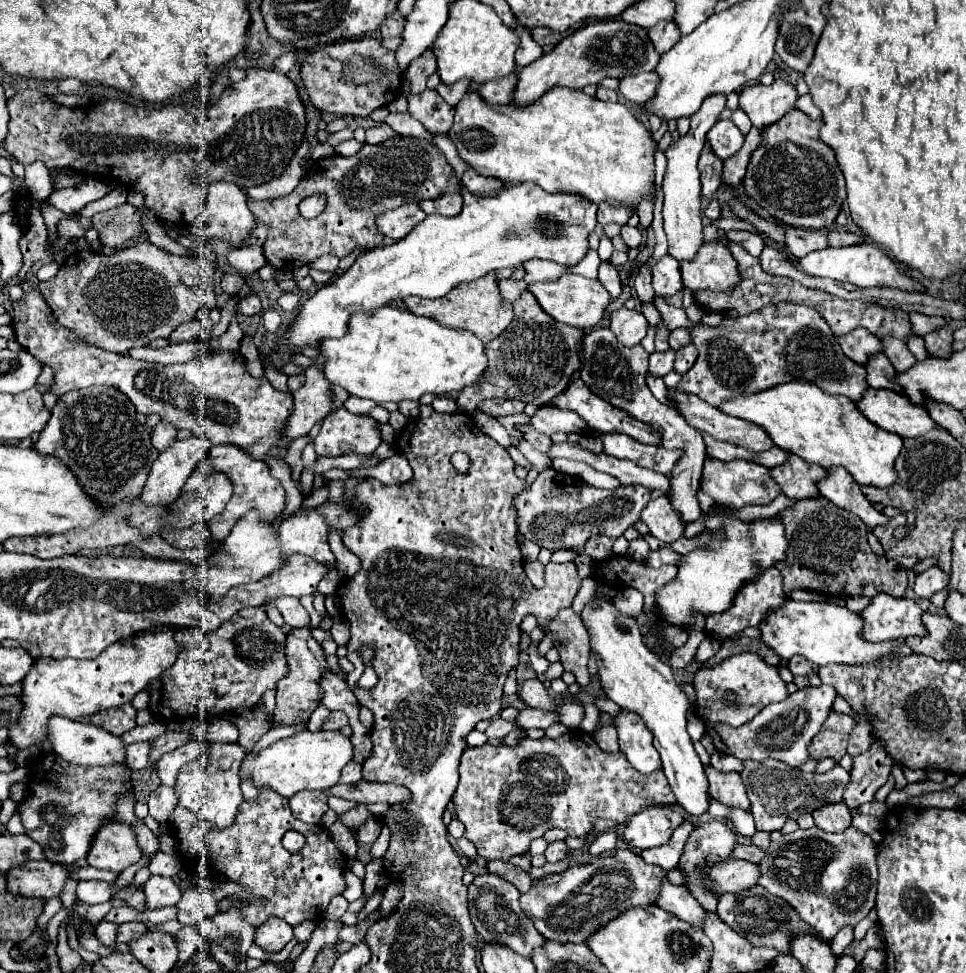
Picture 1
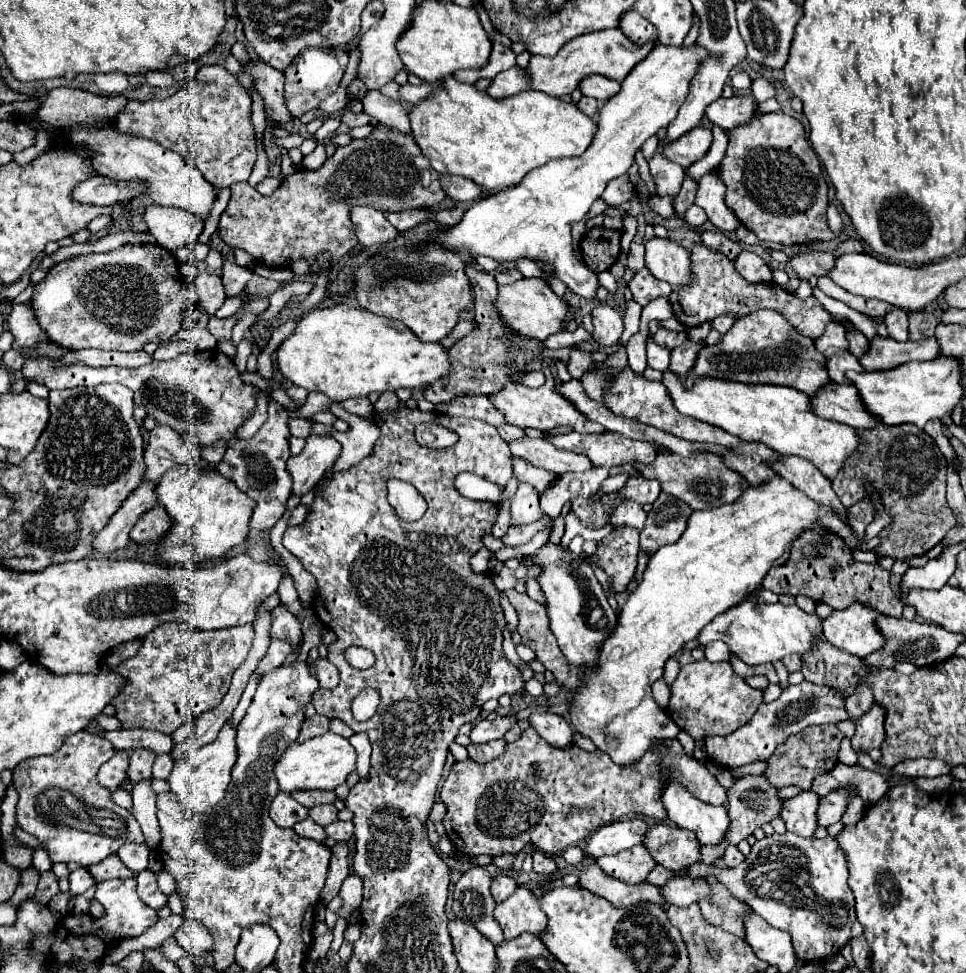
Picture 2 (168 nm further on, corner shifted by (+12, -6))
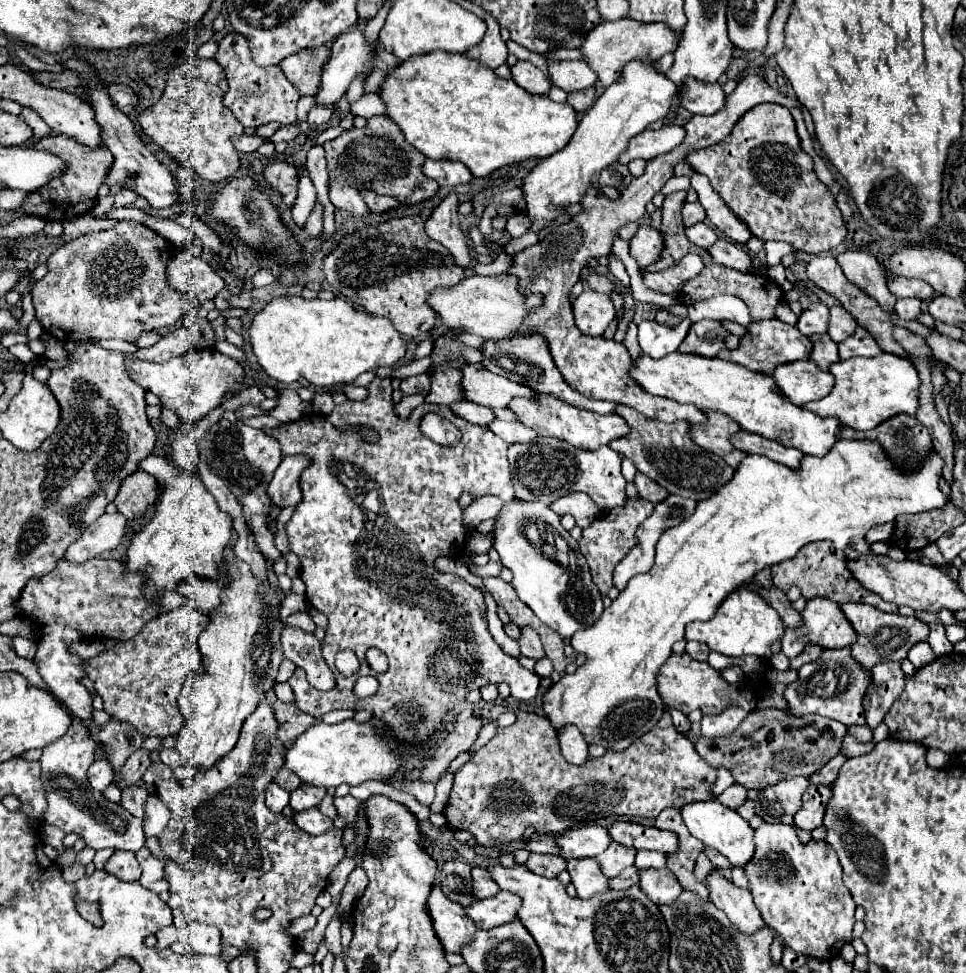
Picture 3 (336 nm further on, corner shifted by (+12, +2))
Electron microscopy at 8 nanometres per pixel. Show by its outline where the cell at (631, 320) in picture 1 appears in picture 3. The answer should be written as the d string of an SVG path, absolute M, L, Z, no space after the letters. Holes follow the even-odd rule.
M583 291L573 301L573 313L577 327L591 337L603 335L609 323L615 319L615 307L611 303L611 297L597 291Z

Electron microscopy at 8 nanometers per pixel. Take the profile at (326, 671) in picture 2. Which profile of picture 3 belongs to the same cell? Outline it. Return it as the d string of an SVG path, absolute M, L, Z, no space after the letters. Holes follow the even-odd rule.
M285 625L281 633L281 647L287 659L291 659L297 667L305 669L305 673L309 675L307 679L315 689L321 689L321 691L333 689L335 675L325 663L321 655L321 643L315 639L315 635L303 633L301 629Z

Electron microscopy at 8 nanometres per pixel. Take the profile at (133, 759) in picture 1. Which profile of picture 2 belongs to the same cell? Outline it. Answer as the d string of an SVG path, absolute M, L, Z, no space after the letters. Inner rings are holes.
M117 751L107 763L97 771L97 781L101 787L117 789L117 785L125 779L125 771L129 767L129 751Z

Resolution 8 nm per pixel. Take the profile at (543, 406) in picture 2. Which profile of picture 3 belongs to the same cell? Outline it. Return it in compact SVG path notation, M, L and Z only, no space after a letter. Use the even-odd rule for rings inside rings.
M471 363L461 373L465 397L473 403L493 409L507 409L513 397L537 399L537 393L533 389L491 373L489 369L483 367L483 363Z

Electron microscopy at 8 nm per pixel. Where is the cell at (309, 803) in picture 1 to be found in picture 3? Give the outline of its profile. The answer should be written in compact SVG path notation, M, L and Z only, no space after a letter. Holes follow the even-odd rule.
M277 783L269 785L269 791L265 793L265 803L273 813L281 813L289 805L289 793L281 789Z

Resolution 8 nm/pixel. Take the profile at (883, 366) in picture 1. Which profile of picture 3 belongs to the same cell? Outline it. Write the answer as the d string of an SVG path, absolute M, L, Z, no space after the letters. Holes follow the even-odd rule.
M817 335L817 337L809 337L809 339L811 339L811 343L813 343L811 359L817 363L819 369L829 371L829 367L839 361L837 343L831 341L829 335Z

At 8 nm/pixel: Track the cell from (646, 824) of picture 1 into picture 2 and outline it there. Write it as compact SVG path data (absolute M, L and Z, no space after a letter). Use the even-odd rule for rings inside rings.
M625 819L597 829L583 845L585 857L599 859L603 855L617 855L625 849L641 845L649 825L641 819Z

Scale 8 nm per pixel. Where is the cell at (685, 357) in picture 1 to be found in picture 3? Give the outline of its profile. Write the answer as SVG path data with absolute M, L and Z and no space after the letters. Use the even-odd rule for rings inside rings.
M697 321L691 325L685 341L679 345L679 351L703 357L717 357L725 351L725 335L727 331L719 325L719 321Z

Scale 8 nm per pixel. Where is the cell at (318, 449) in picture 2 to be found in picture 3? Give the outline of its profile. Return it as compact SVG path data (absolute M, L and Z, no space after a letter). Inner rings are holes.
M285 455L273 481L269 483L269 495L279 507L297 505L301 501L301 473L309 467L311 459L307 455Z

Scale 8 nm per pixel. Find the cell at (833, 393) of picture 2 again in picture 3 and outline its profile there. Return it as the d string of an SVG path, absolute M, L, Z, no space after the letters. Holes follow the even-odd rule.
M795 361L789 365L779 365L773 379L781 393L789 397L795 405L805 405L825 397L833 389L835 377L813 365L813 361Z

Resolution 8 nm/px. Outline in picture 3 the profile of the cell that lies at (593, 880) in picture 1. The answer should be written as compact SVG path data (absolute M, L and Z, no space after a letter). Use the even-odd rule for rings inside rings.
M499 891L495 897L475 901L471 907L467 907L467 915L473 917L479 929L493 929L515 921L521 903L521 897L509 891Z

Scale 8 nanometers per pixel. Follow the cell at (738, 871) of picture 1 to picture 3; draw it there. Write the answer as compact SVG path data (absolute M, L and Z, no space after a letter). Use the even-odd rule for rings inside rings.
M643 869L639 885L657 905L669 905L683 893L681 883L669 869Z

